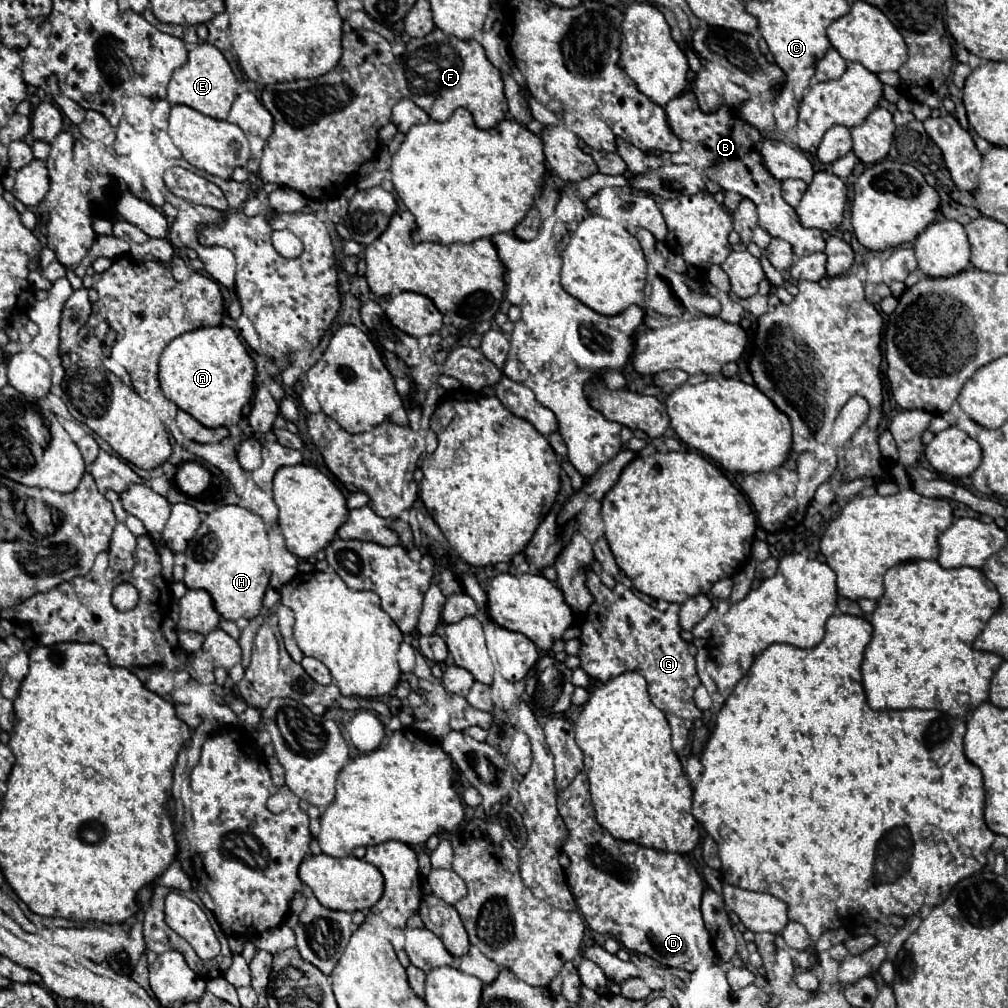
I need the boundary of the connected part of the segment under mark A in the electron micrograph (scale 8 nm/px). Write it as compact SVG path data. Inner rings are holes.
M199 327L175 337L161 353L159 361L159 385L165 397L175 403L179 409L195 417L201 425L207 427L229 427L241 419L241 407L249 401L253 393L253 359L249 357L247 349L239 341L239 335L231 327Z

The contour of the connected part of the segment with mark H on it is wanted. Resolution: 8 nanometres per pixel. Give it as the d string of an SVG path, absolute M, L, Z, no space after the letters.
M223 505L197 529L195 537L189 541L185 555L185 579L183 583L189 589L205 589L211 593L213 605L221 617L229 621L253 619L261 613L263 595L269 583L269 539L267 525L255 513L239 505Z

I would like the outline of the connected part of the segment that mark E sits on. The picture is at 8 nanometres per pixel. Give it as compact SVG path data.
M199 43L187 53L187 61L173 71L167 87L167 101L171 105L187 105L207 117L227 119L227 113L237 97L239 83L223 53L211 43Z

